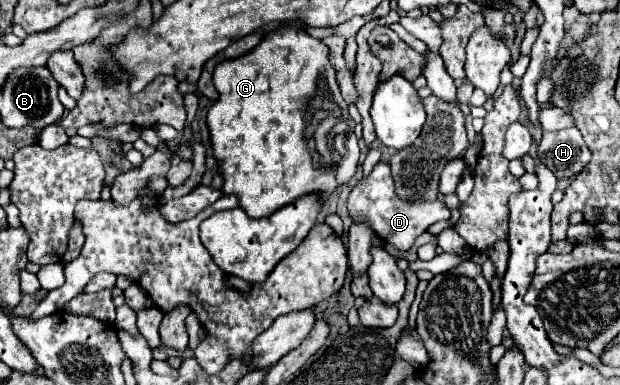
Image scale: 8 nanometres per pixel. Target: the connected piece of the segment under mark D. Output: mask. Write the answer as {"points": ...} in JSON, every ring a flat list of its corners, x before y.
{"points":[[379,162,379,164,375,164,373,172,367,178,361,178,359,184,351,190,347,208,349,208,349,214,353,220,369,218,369,224,377,232,379,238,393,244,399,252,407,252,413,246,413,242,417,240,417,236,427,232,431,224,439,222,439,220,447,220,451,216,451,212,439,200,421,202,421,204,401,202,393,190,395,190,395,186,393,186,393,178,391,178,391,170,389,170,387,162]]}

